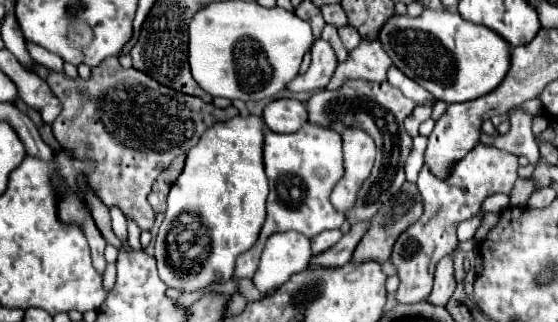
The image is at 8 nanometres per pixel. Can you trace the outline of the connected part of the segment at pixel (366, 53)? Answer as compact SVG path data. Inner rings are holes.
M361 39L361 43L349 53L349 59L339 63L333 81L329 83L329 91L339 89L349 79L365 79L365 81L385 81L385 73L391 65L387 51L383 49L379 39Z

